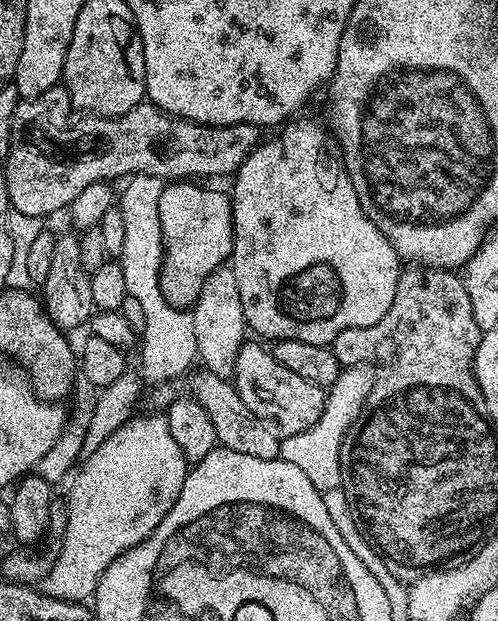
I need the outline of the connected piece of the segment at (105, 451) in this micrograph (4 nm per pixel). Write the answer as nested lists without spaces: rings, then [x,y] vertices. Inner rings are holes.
[[[162,413],[147,414],[144,418],[132,416],[116,428],[88,459],[82,460],[70,479],[71,491],[65,494],[67,527],[61,535],[63,547],[59,555],[54,555],[51,571],[43,578],[43,593],[57,600],[86,603],[94,595],[105,568],[109,568],[117,556],[141,544],[155,525],[165,520],[169,508],[173,508],[179,498],[188,469],[188,460],[181,448],[177,448],[177,440],[173,440],[173,432],[169,432],[169,424]]]

